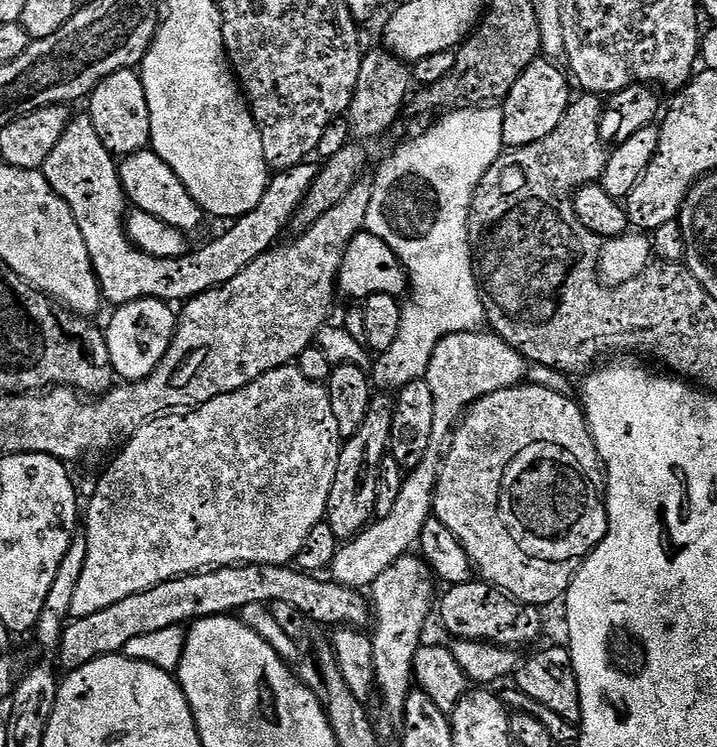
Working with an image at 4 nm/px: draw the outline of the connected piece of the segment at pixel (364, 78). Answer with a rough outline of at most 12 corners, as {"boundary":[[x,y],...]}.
{"boundary":[[383,46],[360,58],[346,113],[360,142],[406,108],[412,69]]}

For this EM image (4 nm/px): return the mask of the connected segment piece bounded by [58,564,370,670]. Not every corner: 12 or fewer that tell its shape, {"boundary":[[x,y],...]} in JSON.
{"boundary":[[282,564],[179,576],[73,619],[59,667],[126,642],[289,604],[320,624],[367,629],[369,597]]}

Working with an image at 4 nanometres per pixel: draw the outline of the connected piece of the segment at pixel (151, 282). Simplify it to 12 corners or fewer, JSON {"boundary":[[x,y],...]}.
{"boundary":[[73,115],[42,171],[82,230],[101,297],[184,302],[289,231],[318,168],[177,260],[130,242],[118,160]]}

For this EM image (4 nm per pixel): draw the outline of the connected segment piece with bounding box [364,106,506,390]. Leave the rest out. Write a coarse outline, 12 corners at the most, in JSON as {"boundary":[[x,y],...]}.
{"boundary":[[496,106],[445,111],[374,175],[364,227],[408,274],[377,389],[485,323],[468,215]]}

